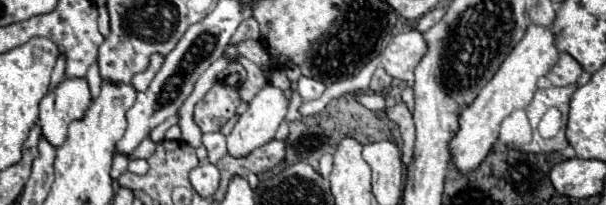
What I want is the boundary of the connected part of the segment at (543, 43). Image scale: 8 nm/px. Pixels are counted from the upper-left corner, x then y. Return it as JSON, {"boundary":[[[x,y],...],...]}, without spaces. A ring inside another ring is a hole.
{"boundary":[[[531,24],[523,40],[511,50],[511,54],[499,66],[495,76],[483,86],[477,98],[459,114],[459,130],[449,142],[449,150],[455,168],[461,174],[473,172],[487,158],[487,154],[491,152],[493,144],[499,138],[501,120],[507,118],[513,110],[525,108],[533,100],[533,94],[537,90],[537,80],[549,72],[549,68],[557,62],[557,58],[559,58],[559,50],[555,48],[553,32],[549,28]]]}

